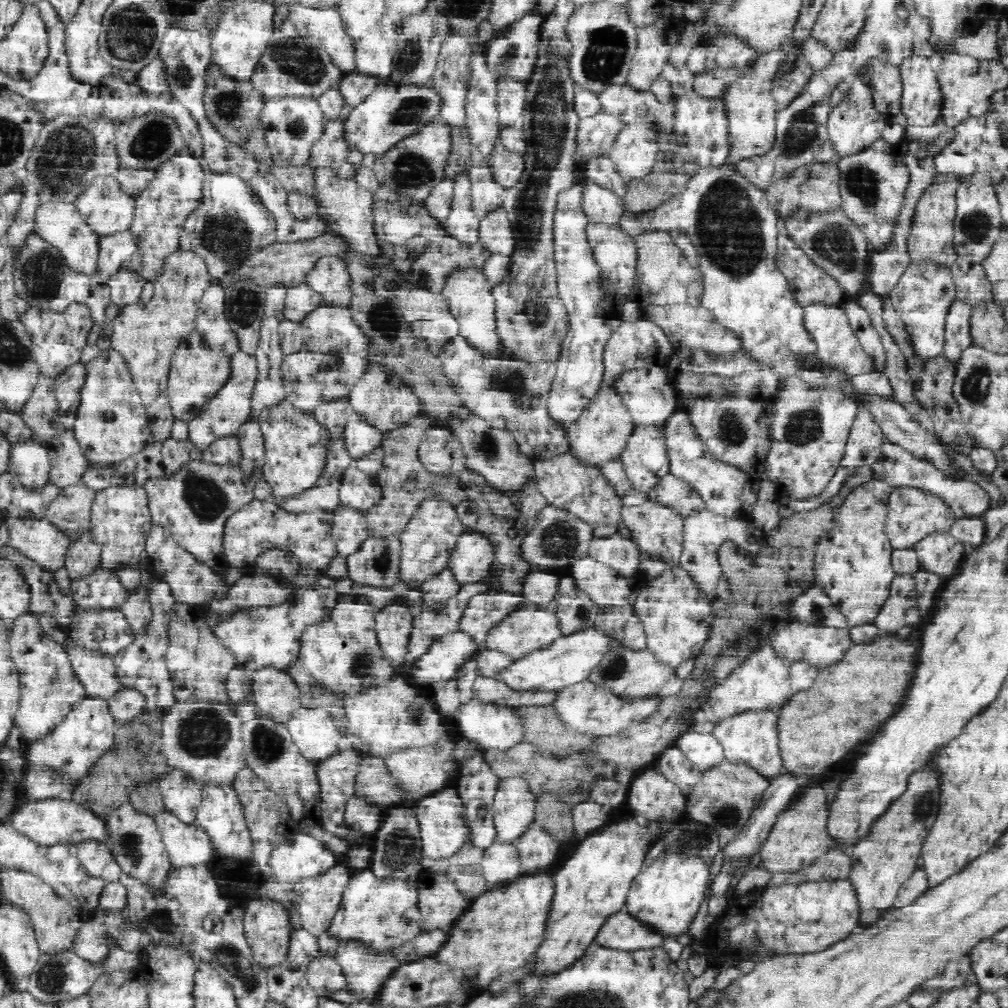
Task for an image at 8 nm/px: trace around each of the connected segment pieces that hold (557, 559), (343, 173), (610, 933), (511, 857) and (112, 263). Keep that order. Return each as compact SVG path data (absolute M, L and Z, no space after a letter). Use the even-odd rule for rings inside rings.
M546 505L534 517L533 527L524 535L520 550L521 558L535 568L544 572L568 570L571 564L590 554L593 528L585 522L570 515L568 511L556 509Z
M325 121L321 135L310 145L308 165L312 169L329 168L338 178L350 180L362 166L363 154L348 150L342 133L342 122Z
M623 909L607 918L597 932L596 941L613 949L637 951L662 947L666 937L666 933Z
M498 838L485 850L479 867L488 888L492 889L510 882L523 873L517 847Z
M129 230L98 238L100 250L96 260L96 273L107 280L121 272L130 256L136 252L136 238Z

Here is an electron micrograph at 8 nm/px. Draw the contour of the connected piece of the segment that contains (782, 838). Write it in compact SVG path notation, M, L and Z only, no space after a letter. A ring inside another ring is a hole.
M808 788L798 802L793 802L782 814L778 814L759 853L761 867L772 874L799 871L809 867L817 858L839 849L838 840L828 832L830 806L828 812L826 806L828 806L828 792L824 788Z

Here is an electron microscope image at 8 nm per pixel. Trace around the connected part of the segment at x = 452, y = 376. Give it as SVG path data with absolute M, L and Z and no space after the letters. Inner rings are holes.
M460 334L450 340L446 346L438 349L435 354L442 362L446 378L452 382L454 390L460 395L465 406L475 415L488 421L488 425L492 428L508 431L514 437L522 454L535 462L567 452L564 427L555 426L547 411L547 398L557 376L556 362L528 362L514 359L503 352L492 358L486 351L468 343Z

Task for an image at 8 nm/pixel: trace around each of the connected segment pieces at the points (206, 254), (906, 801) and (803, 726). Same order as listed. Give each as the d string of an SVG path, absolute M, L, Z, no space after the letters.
M206 172L203 195L205 198L202 200L200 208L188 218L184 226L180 250L192 250L200 254L206 260L208 271L215 280L222 278L228 270L238 268L244 262L244 258L248 258L250 254L255 254L265 247L276 243L276 222L273 214L266 210L266 207L260 202L260 199L252 192L252 189L242 177L234 174Z
M926 765L922 772L908 778L904 794L896 798L888 810L876 818L876 822L872 822L870 832L851 848L847 879L855 890L859 904L858 930L870 928L874 922L885 917L886 911L895 906L900 888L918 866L916 860L921 856L924 838L932 830L938 814L938 780L930 768L932 766Z
M894 632L876 635L869 643L850 645L844 656L834 664L825 666L810 690L794 693L790 701L777 710L780 724L780 748L785 762L785 770L794 774L808 774L818 776L822 774L828 764L838 762L848 748L854 748L858 742L870 738L874 732L880 730L882 722L886 722L904 702L908 686L914 678L914 670L918 664L920 648L908 644L906 640L894 636Z

